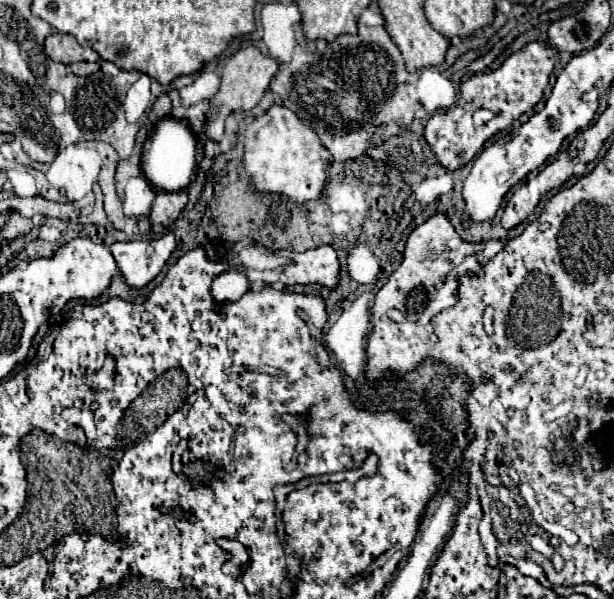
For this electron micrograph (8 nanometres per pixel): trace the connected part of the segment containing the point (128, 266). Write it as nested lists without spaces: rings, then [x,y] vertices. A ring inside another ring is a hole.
[[[169,232],[159,240],[135,240],[135,242],[115,242],[111,254],[121,270],[127,286],[143,288],[147,286],[165,266],[175,250],[175,236]]]

